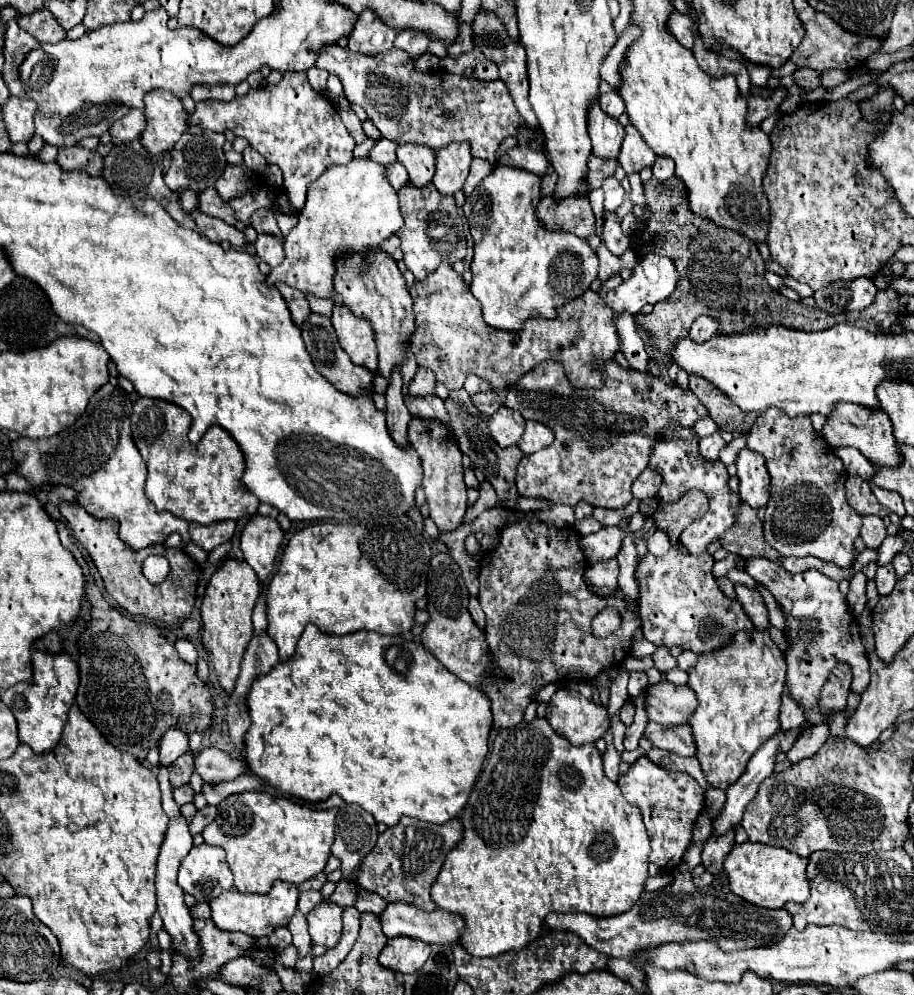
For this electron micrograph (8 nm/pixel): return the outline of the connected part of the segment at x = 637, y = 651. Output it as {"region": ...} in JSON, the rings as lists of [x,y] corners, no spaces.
{"region":[[[637,634],[635,638],[633,638],[633,646],[631,646],[631,654],[635,656],[635,658],[643,658],[643,656],[647,656],[647,654],[653,654],[657,648],[653,646],[653,644],[649,644],[645,638],[643,638],[643,634]]]}

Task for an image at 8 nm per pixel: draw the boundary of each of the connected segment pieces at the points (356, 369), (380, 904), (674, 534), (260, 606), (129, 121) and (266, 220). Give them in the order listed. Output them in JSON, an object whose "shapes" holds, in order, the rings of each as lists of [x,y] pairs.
{"shapes":[[[[311,312],[309,320],[305,320],[305,324],[301,326],[301,330],[303,330],[303,340],[305,340],[305,346],[307,346],[307,352],[311,354],[313,364],[315,364],[315,368],[319,370],[319,374],[323,378],[327,378],[339,392],[349,392],[353,396],[359,394],[359,392],[363,392],[363,390],[371,392],[373,372],[369,372],[367,368],[361,368],[361,366],[355,366],[349,360],[349,356],[345,354],[345,350],[339,346],[335,330],[331,326],[331,320],[327,316]]],[[[361,890],[359,898],[357,898],[357,902],[355,902],[355,908],[357,908],[359,912],[373,912],[373,914],[381,914],[381,912],[385,912],[387,902],[385,902],[385,900],[381,900],[381,896],[377,896],[377,894],[363,892],[363,890]]],[[[689,490],[681,500],[675,500],[673,504],[659,504],[655,512],[655,522],[659,528],[665,528],[671,534],[671,544],[679,540],[681,530],[701,518],[707,512],[707,496],[701,490]]],[[[261,596],[255,610],[253,610],[253,626],[255,626],[255,636],[259,636],[261,632],[265,632],[267,626],[267,618],[265,618],[265,598]]],[[[133,108],[109,128],[109,134],[113,138],[113,144],[121,144],[121,142],[139,138],[143,128],[145,128],[145,116],[141,110]]],[[[259,210],[259,212],[255,212],[253,218],[251,218],[251,226],[253,226],[259,234],[265,234],[265,232],[267,232],[267,234],[279,238],[281,242],[285,240],[285,236],[281,234],[281,230],[279,230],[279,226],[277,226],[275,214],[269,212],[269,210]]]]}

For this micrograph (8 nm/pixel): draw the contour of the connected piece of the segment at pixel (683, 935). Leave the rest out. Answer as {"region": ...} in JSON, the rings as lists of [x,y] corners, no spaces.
{"region":[[[703,808],[699,818],[695,820],[693,842],[685,852],[685,858],[673,872],[673,882],[657,892],[643,892],[643,896],[637,900],[637,904],[633,904],[629,912],[611,918],[597,918],[591,914],[551,912],[545,918],[545,928],[573,932],[597,952],[603,952],[613,958],[625,958],[631,962],[641,948],[669,944],[669,942],[713,940],[723,950],[743,950],[743,948],[761,948],[761,946],[777,944],[793,926],[791,916],[785,908],[781,910],[757,908],[755,904],[749,904],[731,892],[721,892],[719,888],[713,886],[697,888],[693,884],[692,870],[701,863],[703,842],[709,836],[709,830],[711,830],[711,820],[709,816],[705,816],[705,808]]]}

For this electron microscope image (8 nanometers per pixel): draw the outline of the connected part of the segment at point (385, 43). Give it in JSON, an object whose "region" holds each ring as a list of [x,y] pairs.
{"region":[[[365,10],[349,36],[349,50],[359,54],[381,54],[393,48],[395,30],[385,26],[371,10]]]}

